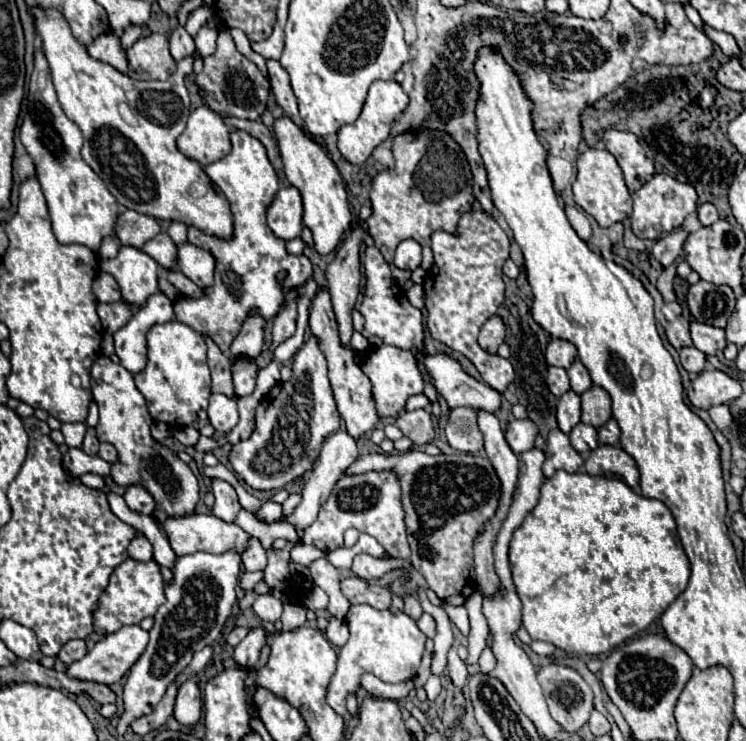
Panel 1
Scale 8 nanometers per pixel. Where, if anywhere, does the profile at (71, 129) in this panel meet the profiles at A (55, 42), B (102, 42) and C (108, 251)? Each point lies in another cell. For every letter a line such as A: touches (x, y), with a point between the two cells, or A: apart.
A: touches (58, 99)
B: apart
C: touches (103, 240)

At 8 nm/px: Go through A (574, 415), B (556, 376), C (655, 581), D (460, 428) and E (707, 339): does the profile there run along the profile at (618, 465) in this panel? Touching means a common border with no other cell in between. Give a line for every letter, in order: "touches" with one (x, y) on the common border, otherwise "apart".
A: apart
B: apart
C: touches (614, 476)
D: apart
E: apart

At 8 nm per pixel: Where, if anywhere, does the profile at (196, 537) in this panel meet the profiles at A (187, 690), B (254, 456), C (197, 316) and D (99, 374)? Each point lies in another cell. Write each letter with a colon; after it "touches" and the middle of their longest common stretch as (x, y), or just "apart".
A: apart
B: apart
C: apart
D: touches (176, 517)

